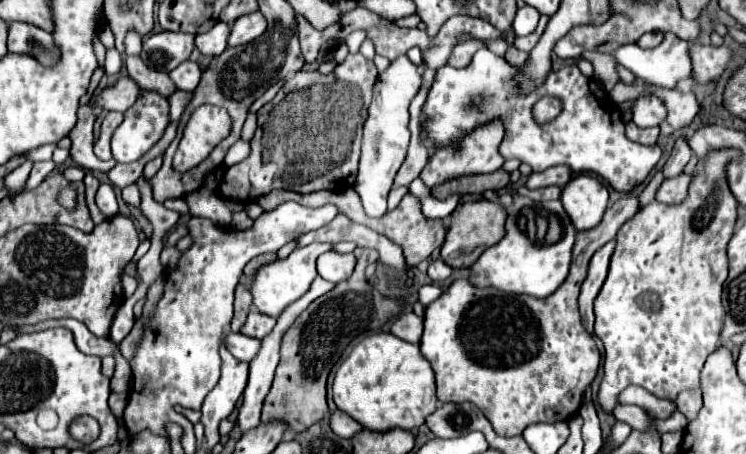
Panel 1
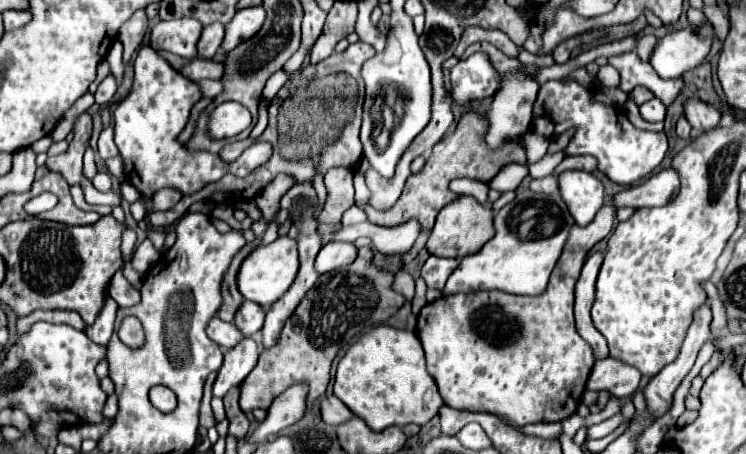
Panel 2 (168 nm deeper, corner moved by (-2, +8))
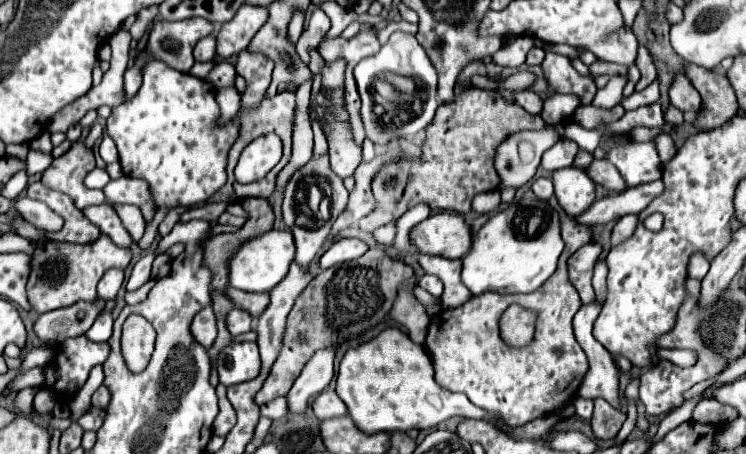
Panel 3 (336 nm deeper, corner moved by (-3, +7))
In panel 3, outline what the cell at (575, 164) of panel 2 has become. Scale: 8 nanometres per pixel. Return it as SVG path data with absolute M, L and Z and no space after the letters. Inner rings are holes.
M599 159L593 161L593 165L587 169L587 173L597 185L603 185L609 191L621 193L627 189L625 179L621 179L621 173L617 171L617 167L613 167L609 161L599 161Z

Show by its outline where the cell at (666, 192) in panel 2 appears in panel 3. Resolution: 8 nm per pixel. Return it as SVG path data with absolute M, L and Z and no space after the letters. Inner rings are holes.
M651 181L645 185L637 185L627 189L625 193L615 193L609 197L603 197L595 201L587 211L583 211L579 217L575 217L577 223L593 227L593 225L605 225L611 221L621 219L629 213L641 213L657 195L661 195L665 189L663 181Z

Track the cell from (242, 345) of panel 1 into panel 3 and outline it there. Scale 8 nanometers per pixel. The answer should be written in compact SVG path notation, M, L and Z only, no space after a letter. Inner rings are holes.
M211 305L201 309L195 315L195 319L191 323L191 333L197 339L197 343L201 343L203 347L211 347L213 345L213 341L217 337L217 321L215 321Z

